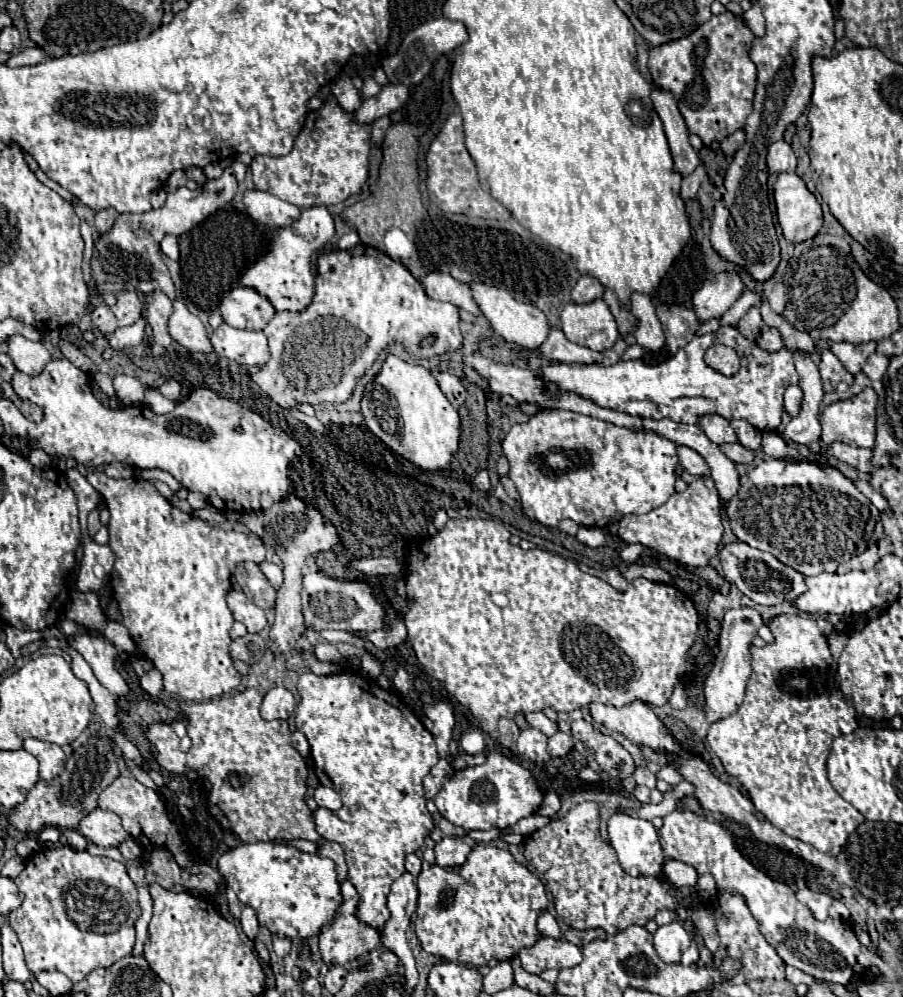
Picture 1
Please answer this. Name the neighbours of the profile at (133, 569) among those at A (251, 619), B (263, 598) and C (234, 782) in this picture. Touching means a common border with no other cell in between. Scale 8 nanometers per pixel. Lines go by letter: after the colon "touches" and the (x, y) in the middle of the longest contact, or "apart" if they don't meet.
A: touches (228, 605)
B: touches (238, 568)
C: touches (203, 701)

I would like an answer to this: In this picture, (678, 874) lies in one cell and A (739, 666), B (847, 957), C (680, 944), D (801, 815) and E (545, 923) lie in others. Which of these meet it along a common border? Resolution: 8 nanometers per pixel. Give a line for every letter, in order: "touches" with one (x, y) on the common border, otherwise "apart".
A: apart
B: touches (684, 864)
C: apart
D: apart
E: apart

